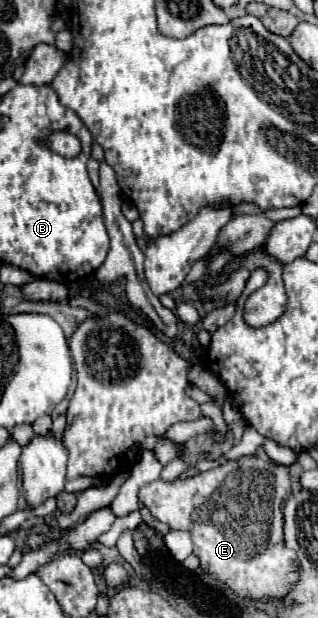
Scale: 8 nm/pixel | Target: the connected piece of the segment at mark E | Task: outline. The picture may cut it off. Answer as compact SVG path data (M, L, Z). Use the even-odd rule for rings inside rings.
M247 456L241 460L227 460L217 468L189 478L175 478L169 482L159 478L149 482L139 490L139 502L149 508L153 518L165 522L171 530L187 530L193 538L193 552L199 556L201 568L231 586L233 592L255 600L279 600L299 580L299 560L283 546L283 502L289 494L291 478L287 466Z

